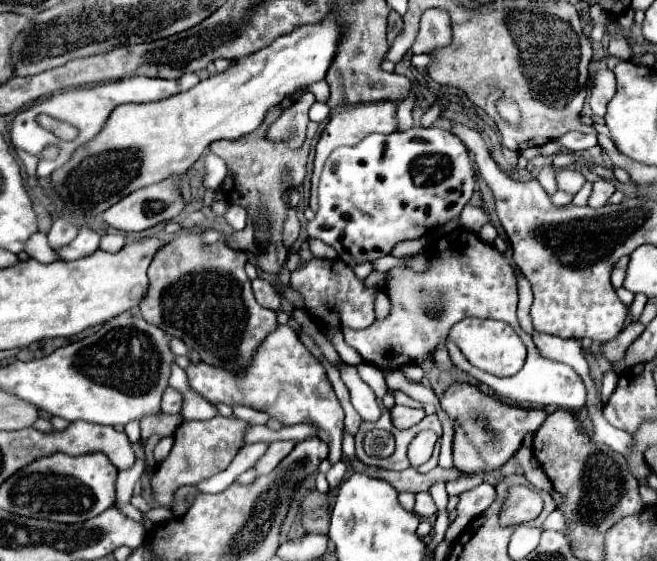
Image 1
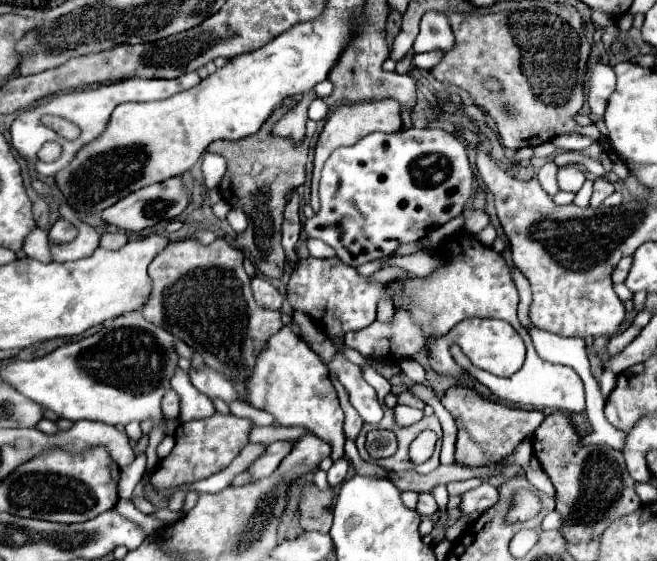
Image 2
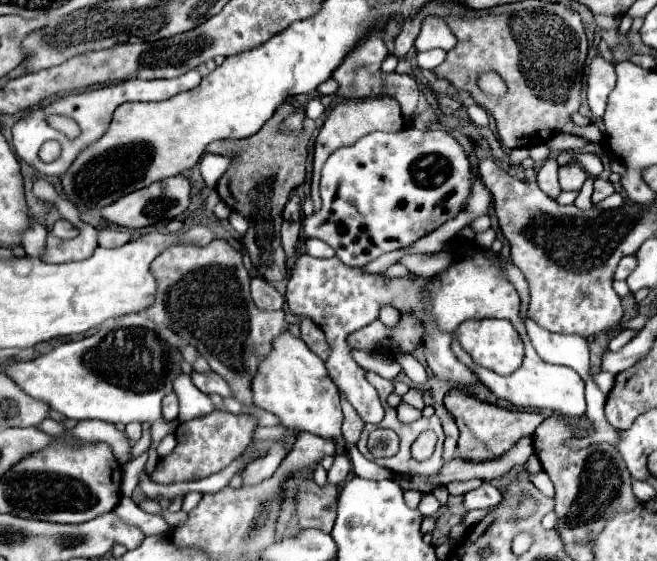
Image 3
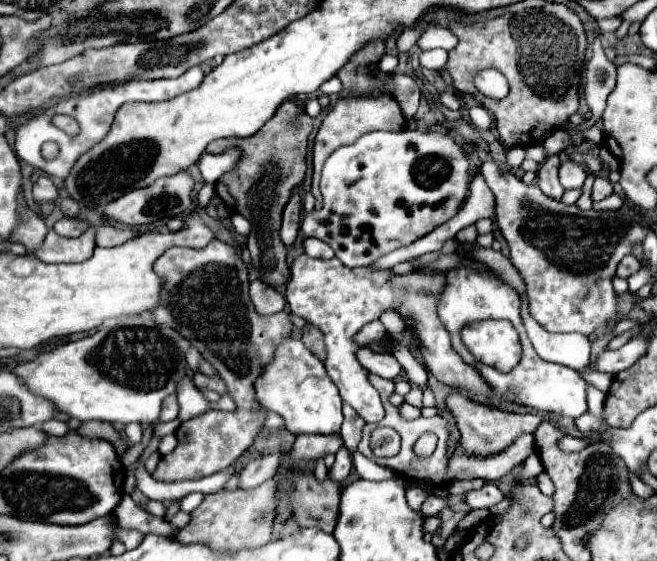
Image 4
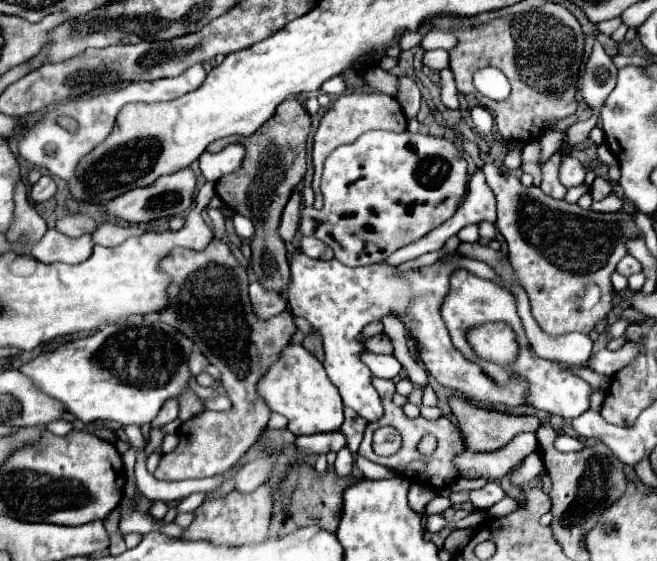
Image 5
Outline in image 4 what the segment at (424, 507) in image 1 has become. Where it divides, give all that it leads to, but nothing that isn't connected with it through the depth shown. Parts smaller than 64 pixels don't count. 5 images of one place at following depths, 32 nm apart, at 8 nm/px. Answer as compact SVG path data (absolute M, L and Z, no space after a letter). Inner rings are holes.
M428 496L428 498L424 500L424 504L422 504L420 512L422 512L424 516L436 516L444 506L446 506L446 500L436 498L436 496Z

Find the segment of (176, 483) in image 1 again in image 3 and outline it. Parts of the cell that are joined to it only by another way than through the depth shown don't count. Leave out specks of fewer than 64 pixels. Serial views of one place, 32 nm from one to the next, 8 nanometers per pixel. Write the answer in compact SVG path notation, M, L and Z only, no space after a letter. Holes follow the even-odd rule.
M212 412L208 416L180 424L176 428L178 444L172 450L172 454L168 454L158 462L158 468L154 470L154 482L158 484L192 482L224 470L252 442L254 428L256 428L256 420L252 416L246 414L236 416L230 412Z

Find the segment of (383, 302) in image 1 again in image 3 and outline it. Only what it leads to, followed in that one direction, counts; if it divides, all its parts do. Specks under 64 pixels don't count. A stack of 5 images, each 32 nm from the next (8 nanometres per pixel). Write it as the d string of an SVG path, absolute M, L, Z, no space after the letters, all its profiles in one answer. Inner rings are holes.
M383 306L380 310L378 319L386 326L393 328L398 324L399 316L400 312L392 306Z

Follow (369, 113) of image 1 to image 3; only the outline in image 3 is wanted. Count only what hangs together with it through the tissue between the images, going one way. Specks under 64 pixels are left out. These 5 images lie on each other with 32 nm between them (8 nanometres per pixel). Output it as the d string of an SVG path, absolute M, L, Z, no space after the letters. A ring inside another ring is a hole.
M368 98L368 100L350 100L350 102L342 102L338 104L334 110L330 110L330 114L326 116L326 122L316 138L316 146L314 146L314 174L312 174L312 202L314 208L320 208L320 196L318 196L318 180L320 180L320 170L326 162L326 158L340 146L350 146L356 140L360 140L362 136L374 132L374 130L382 130L382 132L398 132L404 128L404 120L402 120L402 112L400 112L400 104L394 98Z

